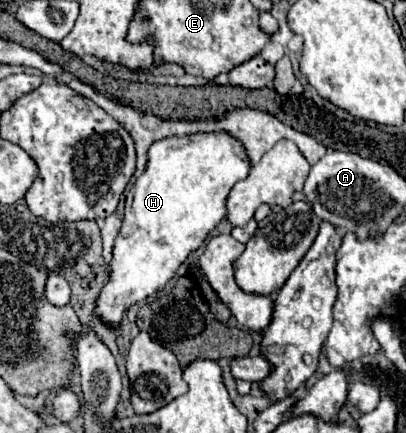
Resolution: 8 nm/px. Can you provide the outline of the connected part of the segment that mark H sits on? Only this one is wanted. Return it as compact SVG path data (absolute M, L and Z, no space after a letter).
M224 130L196 132L196 134L188 134L188 136L168 136L168 138L162 138L162 140L154 142L154 144L150 146L150 150L148 150L148 164L146 164L144 174L136 180L134 188L132 188L130 194L128 194L130 200L126 200L124 224L122 224L122 230L120 230L120 234L118 234L118 238L116 238L116 244L114 244L114 258L112 258L112 268L110 268L110 280L108 280L104 292L100 294L98 302L96 302L96 314L98 314L104 322L116 326L116 324L120 324L120 320L122 320L122 312L124 312L126 308L130 308L130 306L136 304L138 300L148 298L148 296L156 294L158 290L162 290L162 288L172 280L172 276L176 274L176 270L180 268L180 264L188 258L188 254L194 252L196 248L200 248L200 244L206 240L206 236L208 236L208 234L216 228L216 224L226 216L226 212L228 212L228 210L226 210L226 200L228 200L230 190L234 188L236 182L246 180L248 174L250 174L250 160L248 160L248 154L246 154L244 146L240 144L238 138L232 138L232 136L230 136L228 132L224 132Z

